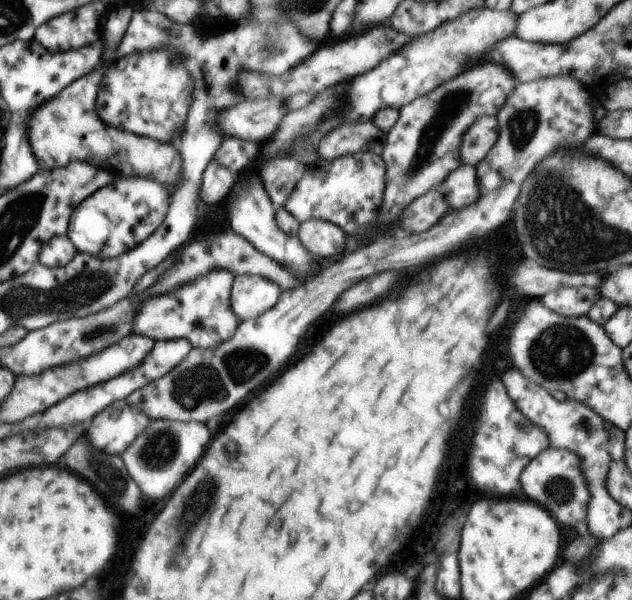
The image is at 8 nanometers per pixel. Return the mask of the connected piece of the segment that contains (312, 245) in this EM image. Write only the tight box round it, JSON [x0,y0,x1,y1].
[298,219,346,258]

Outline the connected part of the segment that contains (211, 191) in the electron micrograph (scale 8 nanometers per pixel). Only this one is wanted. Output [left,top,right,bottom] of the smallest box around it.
[200,158,236,206]

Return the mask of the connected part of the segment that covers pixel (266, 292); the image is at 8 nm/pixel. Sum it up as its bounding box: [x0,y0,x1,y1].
[230,274,283,323]

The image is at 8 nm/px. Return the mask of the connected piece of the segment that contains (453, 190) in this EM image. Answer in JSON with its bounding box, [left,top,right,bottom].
[440,163,480,209]

